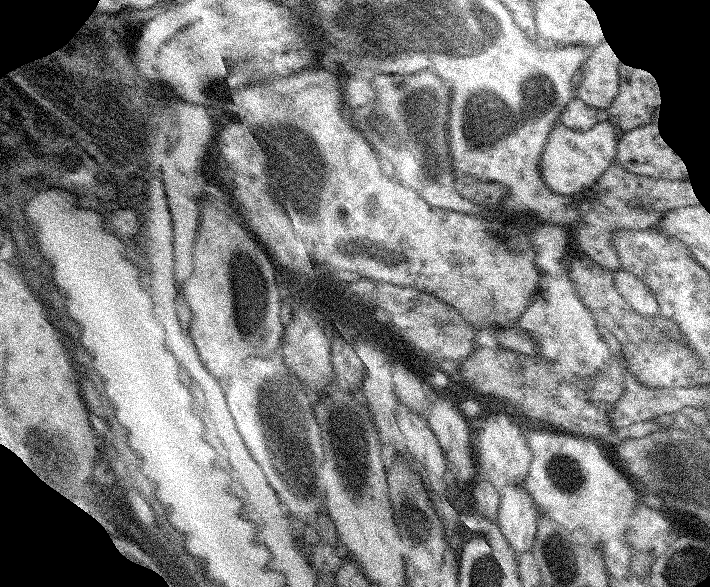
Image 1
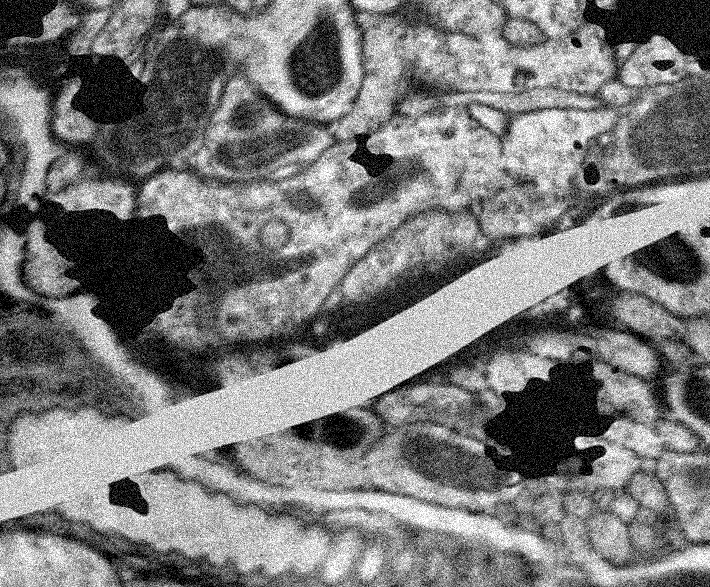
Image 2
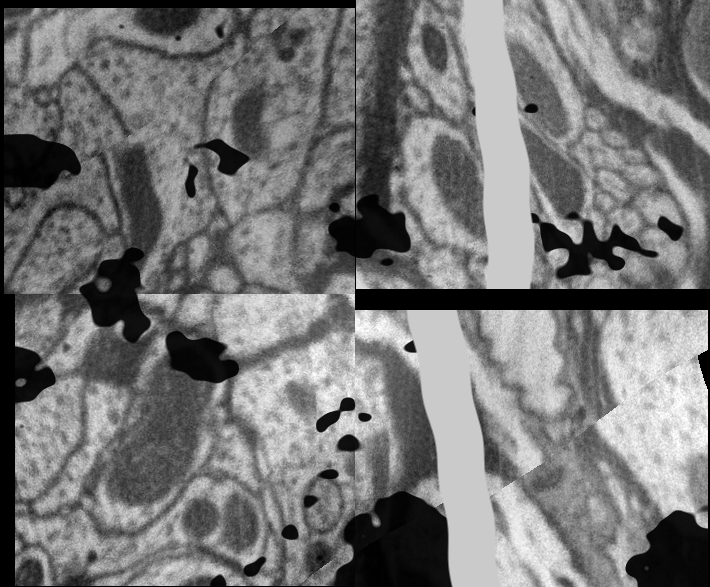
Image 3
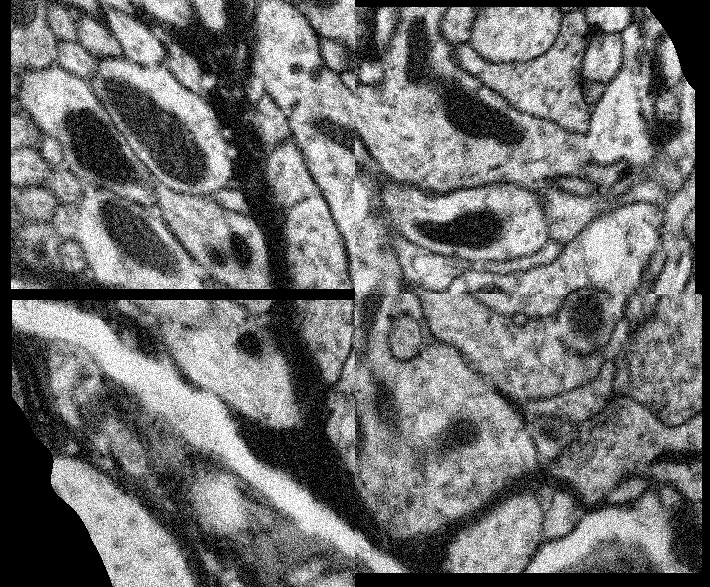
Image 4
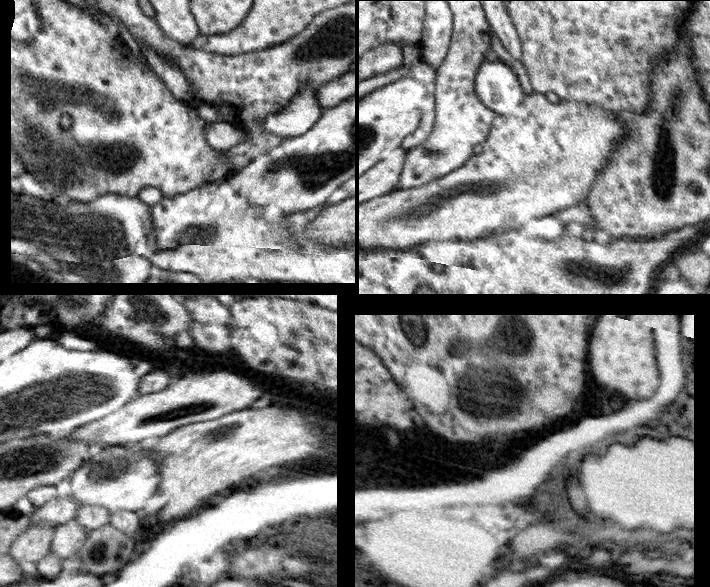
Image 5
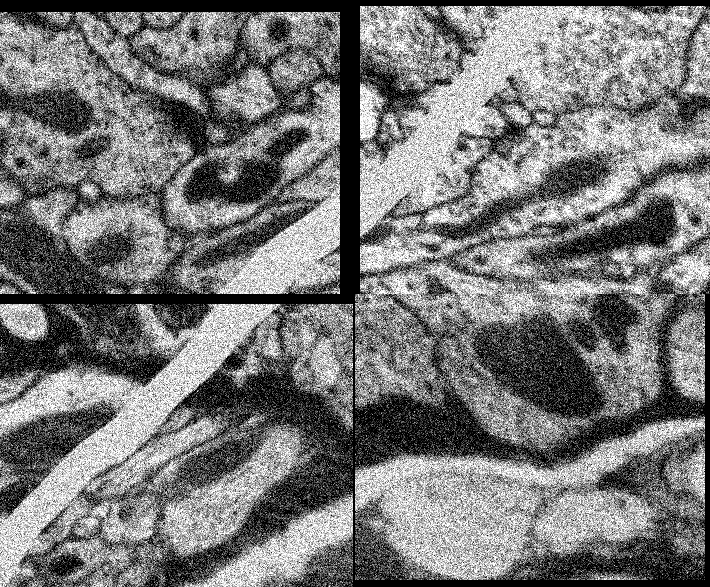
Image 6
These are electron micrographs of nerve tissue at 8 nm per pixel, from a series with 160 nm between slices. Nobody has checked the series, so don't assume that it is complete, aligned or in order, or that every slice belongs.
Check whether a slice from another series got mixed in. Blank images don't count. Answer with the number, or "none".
none

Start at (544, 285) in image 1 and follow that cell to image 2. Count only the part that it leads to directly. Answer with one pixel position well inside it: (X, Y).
(554, 142)

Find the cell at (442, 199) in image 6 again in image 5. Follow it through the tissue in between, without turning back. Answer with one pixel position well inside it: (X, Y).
(459, 123)

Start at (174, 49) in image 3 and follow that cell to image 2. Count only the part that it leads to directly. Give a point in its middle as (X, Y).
(302, 49)

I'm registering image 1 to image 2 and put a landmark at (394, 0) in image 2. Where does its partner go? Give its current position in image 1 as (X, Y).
(574, 165)

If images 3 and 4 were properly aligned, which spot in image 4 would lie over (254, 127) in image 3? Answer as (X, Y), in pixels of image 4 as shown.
(357, 179)

